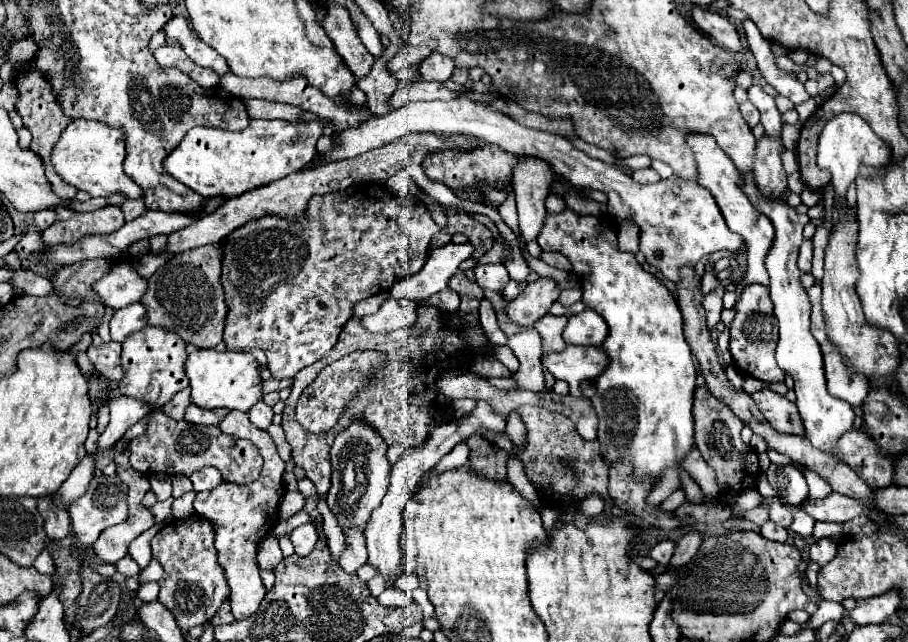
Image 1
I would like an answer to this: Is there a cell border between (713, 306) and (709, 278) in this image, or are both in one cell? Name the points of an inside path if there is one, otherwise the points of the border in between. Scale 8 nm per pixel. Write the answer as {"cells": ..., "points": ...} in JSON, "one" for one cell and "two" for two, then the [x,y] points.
{"cells":"two","points":[[704,296],[707,295],[707,293],[713,291],[713,289],[715,289],[717,285],[723,285],[724,287],[726,287]]}

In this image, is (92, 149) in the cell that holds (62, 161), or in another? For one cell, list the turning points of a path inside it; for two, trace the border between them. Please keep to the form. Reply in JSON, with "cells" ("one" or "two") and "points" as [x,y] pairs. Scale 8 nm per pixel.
{"cells":"one","points":[[92,145]]}

